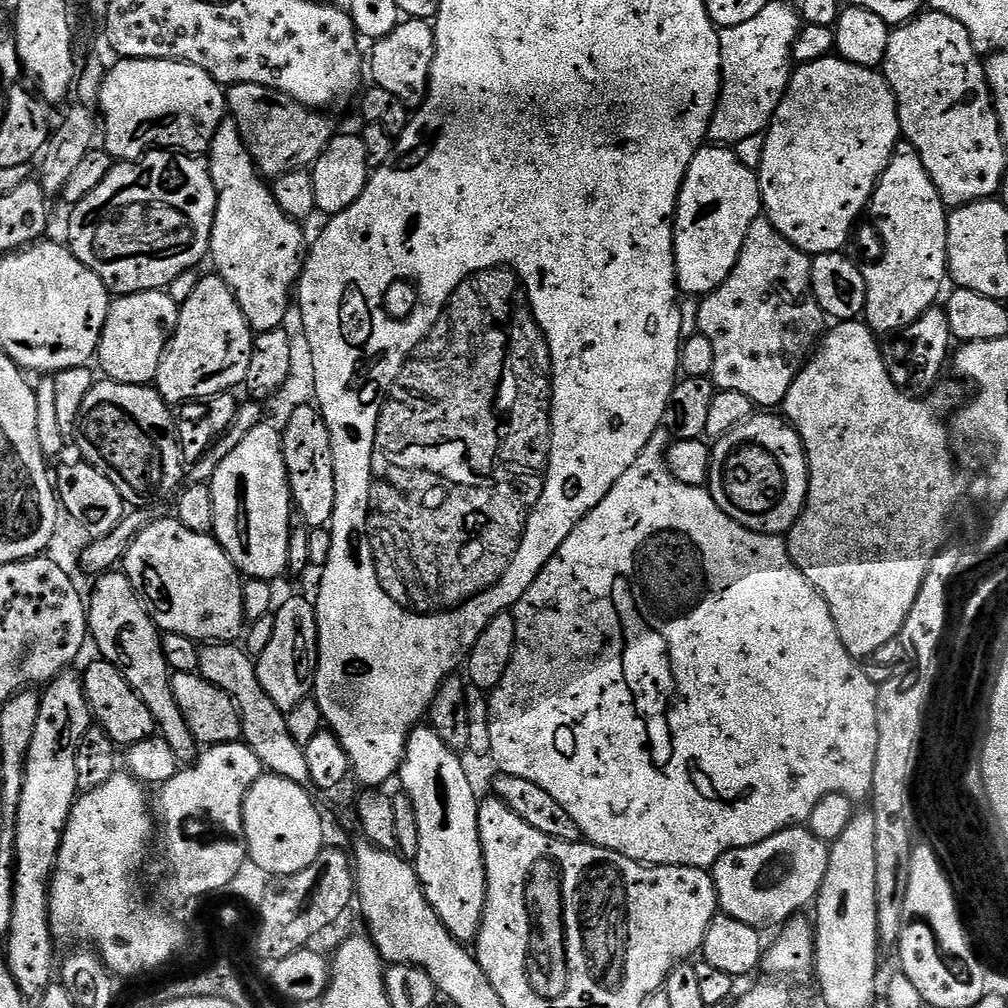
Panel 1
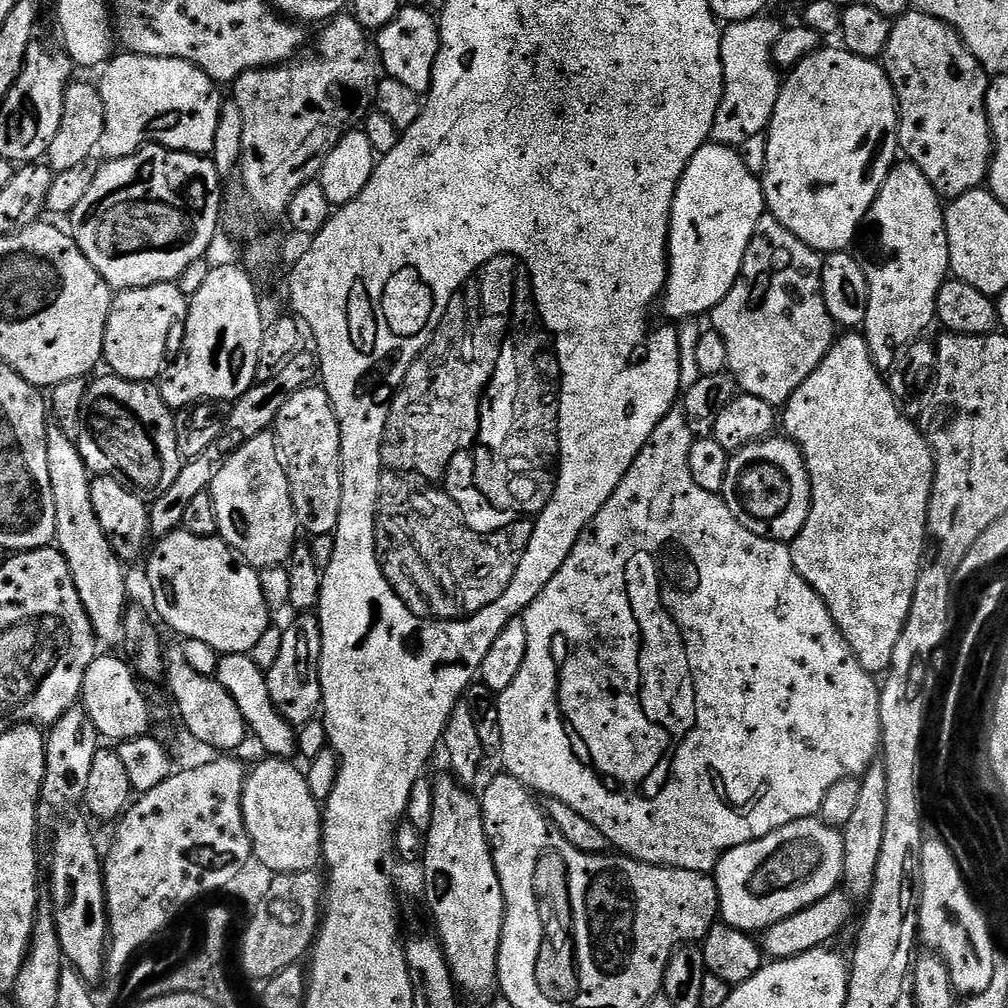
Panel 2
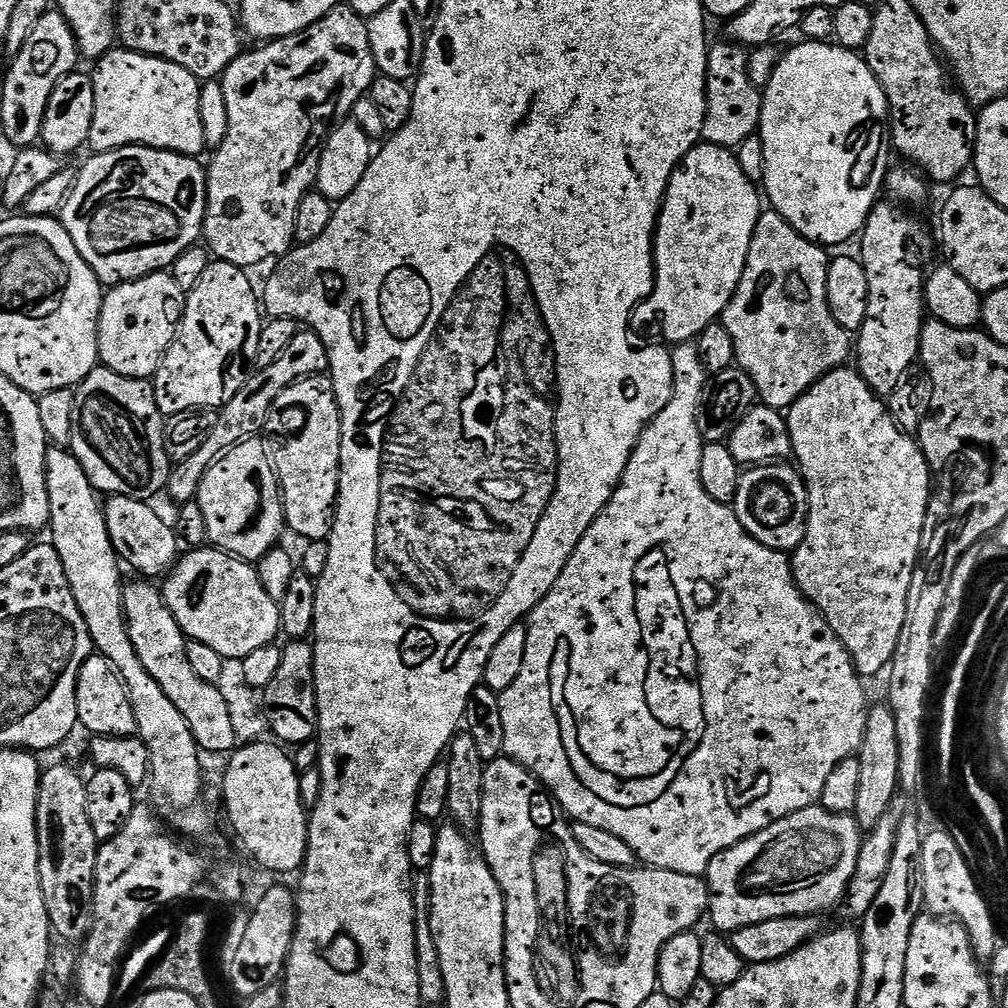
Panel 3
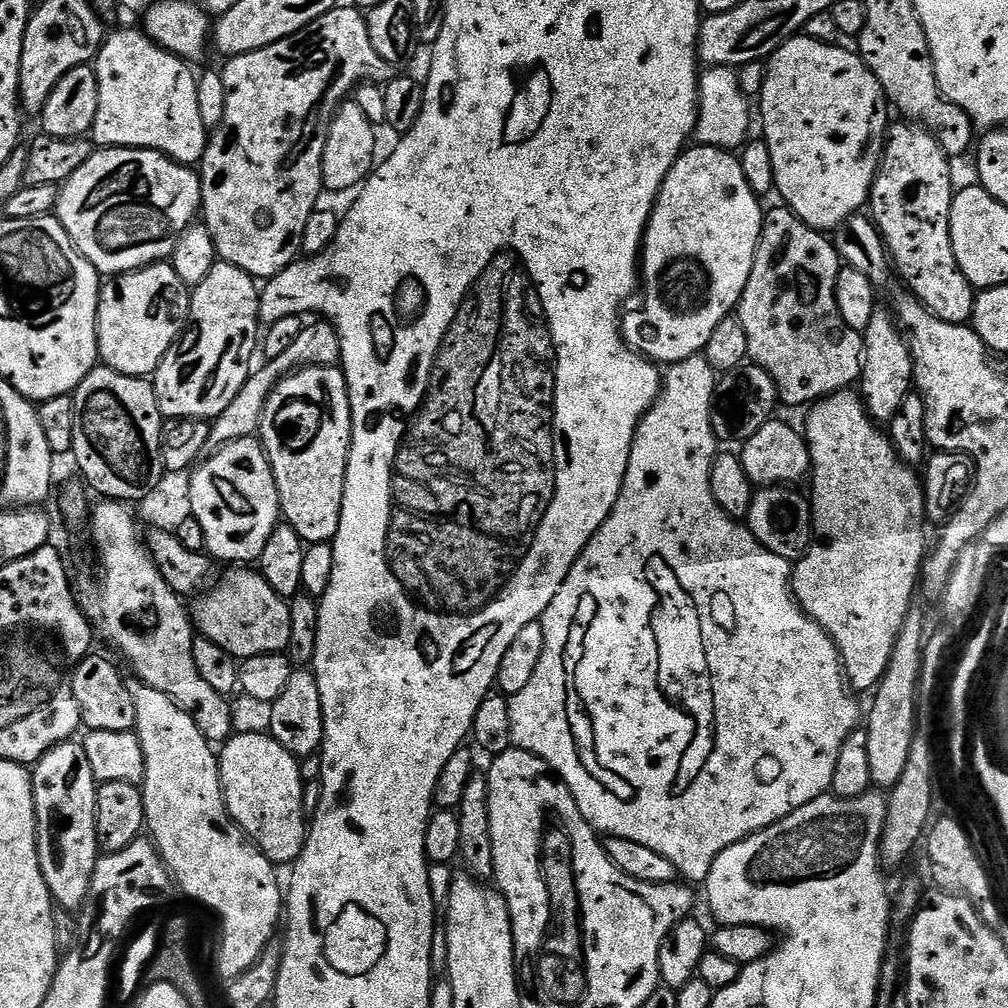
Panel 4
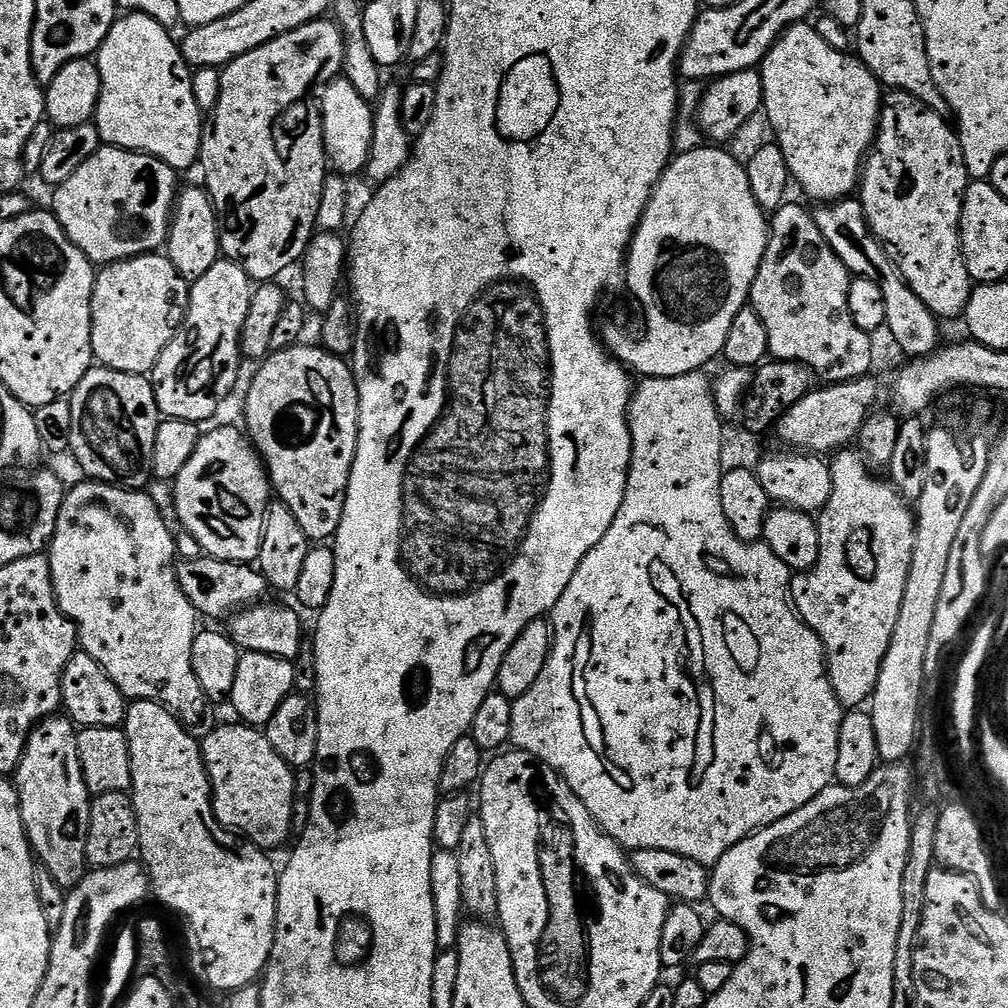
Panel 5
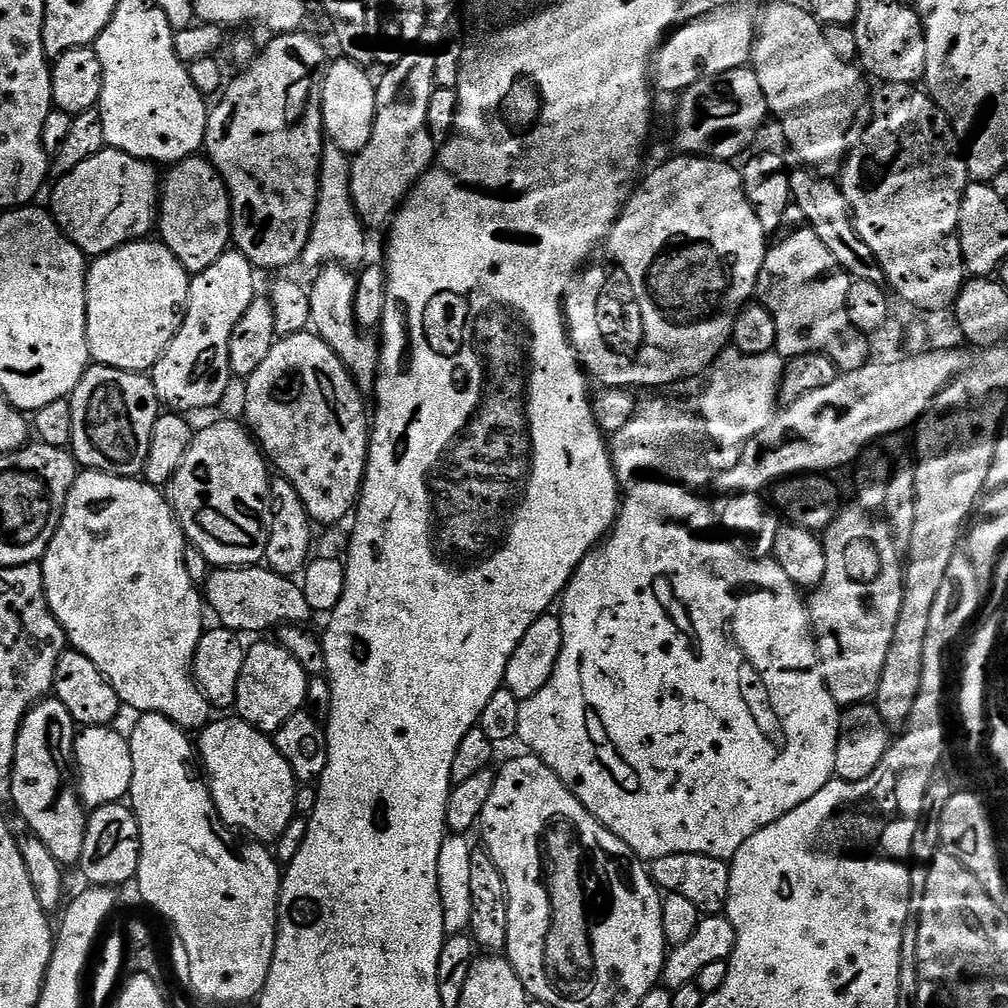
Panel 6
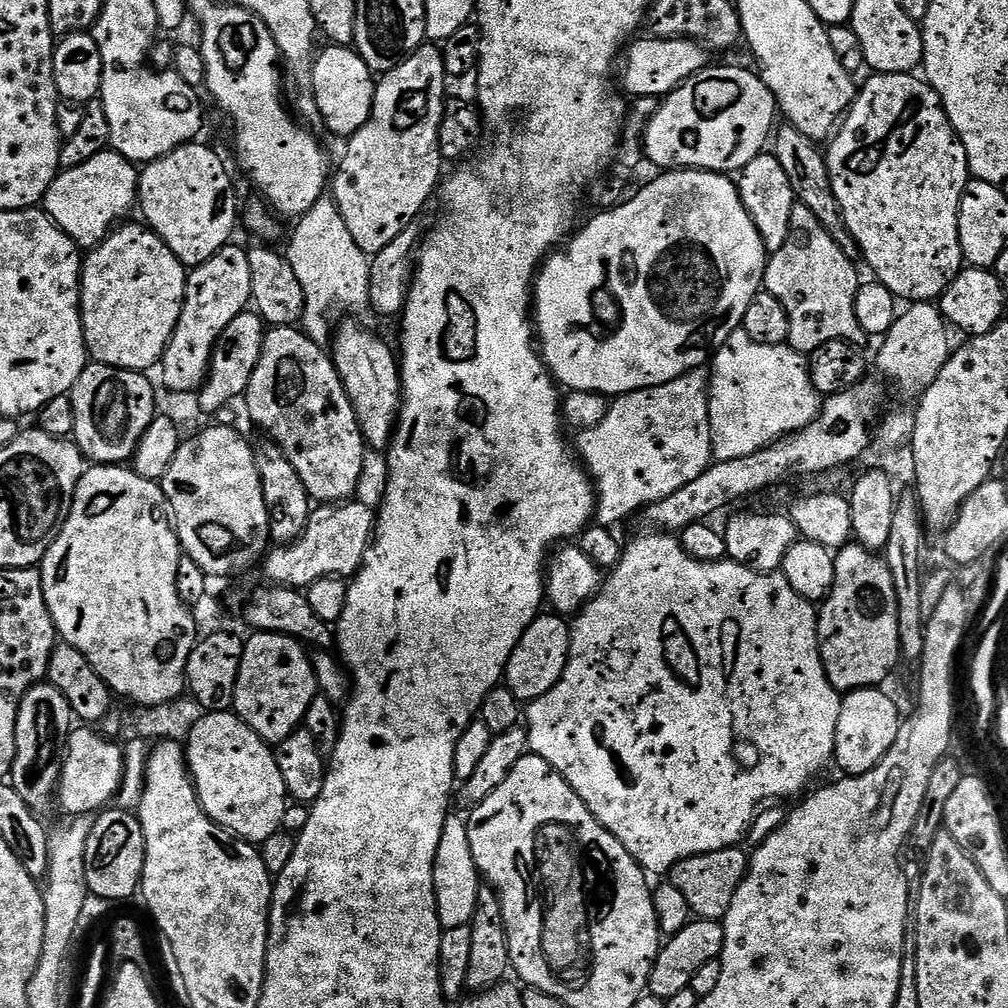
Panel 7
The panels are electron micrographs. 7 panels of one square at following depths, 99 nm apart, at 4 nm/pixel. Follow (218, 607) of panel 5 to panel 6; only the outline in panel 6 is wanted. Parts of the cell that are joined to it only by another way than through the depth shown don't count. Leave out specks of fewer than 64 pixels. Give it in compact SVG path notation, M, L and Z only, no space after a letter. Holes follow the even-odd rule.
M267 566L213 569L202 586L202 596L207 607L214 610L219 625L237 634L264 632L267 628L276 630L286 624L304 626L314 616L299 583Z

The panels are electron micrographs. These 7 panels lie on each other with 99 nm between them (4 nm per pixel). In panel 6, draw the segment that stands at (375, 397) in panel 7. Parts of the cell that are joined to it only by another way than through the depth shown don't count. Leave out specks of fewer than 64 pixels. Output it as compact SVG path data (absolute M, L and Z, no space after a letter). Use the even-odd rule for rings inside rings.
M325 264L315 273L316 276L310 283L308 288L308 297L310 298L310 328L316 335L322 338L322 342L326 342L326 346L330 346L330 350L334 350L334 354L338 354L338 358L346 366L348 373L352 375L356 382L356 387L361 393L368 394L375 389L376 371L380 365L380 345L375 339L372 340L368 336L363 336L359 332L356 319L356 285L358 283L355 275L351 276L349 269L343 264Z

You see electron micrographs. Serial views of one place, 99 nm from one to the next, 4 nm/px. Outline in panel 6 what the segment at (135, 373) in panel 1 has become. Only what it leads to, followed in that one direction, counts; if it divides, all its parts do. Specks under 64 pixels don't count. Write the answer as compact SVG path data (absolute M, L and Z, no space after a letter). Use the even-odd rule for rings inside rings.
M156 238L133 240L105 256L97 256L87 265L87 270L89 357L107 368L151 373L184 321L190 273Z

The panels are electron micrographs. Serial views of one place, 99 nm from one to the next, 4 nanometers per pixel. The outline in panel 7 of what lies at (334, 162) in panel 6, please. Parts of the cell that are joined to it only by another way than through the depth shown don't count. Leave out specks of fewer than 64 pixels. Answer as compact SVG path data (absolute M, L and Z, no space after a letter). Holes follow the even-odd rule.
M331 198L317 202L306 215L299 217L295 224L296 229L288 240L286 255L299 284L302 285L304 295L302 331L315 344L324 346L330 340L328 315L331 312L344 312L347 308L352 312L360 312L363 308L369 307L370 258L354 242L350 230L346 230L346 222L335 200Z

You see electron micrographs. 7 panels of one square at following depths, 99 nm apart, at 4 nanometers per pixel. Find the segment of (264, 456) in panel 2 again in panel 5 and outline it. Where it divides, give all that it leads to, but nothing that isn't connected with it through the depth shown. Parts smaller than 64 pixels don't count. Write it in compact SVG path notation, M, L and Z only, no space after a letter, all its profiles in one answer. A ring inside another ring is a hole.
M239 427L218 428L201 435L194 458L176 476L174 491L175 519L184 523L183 531L198 538L205 554L240 564L259 557L264 516L270 503L270 481L260 453Z

